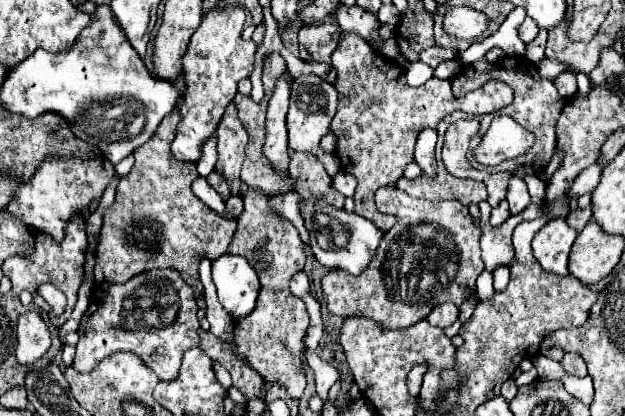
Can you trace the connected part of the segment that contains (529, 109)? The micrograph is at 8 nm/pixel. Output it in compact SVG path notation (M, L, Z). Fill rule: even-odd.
M504 57L504 59L498 61L498 63L486 63L484 59L476 61L476 63L464 67L462 73L452 79L452 83L454 83L454 93L456 93L456 97L462 97L462 95L466 95L468 91L474 91L474 89L478 89L478 87L482 87L484 83L494 81L494 79L496 79L496 81L504 81L504 83L508 83L508 85L514 89L514 101L512 101L508 107L504 107L502 111L496 111L496 113L490 113L490 115L482 115L482 117L480 117L480 127L482 127L482 129L487 128L488 130L490 121L492 121L496 115L506 113L506 115L510 115L510 117L516 119L516 122L520 123L522 127L526 127L528 131L534 133L536 145L528 151L528 155L522 155L522 157L518 157L518 159L506 160L504 163L496 165L496 167L487 167L479 164L474 159L474 149L482 138L482 134L477 134L472 138L472 142L470 142L468 158L472 166L479 170L508 171L508 173L512 173L512 175L516 175L516 177L520 177L520 179L524 179L526 175L538 175L538 173L542 173L542 171L548 167L548 163L552 161L552 155L554 155L554 149L556 149L554 129L556 129L556 123L558 123L558 117L560 117L560 113L562 113L562 107L564 107L566 99L558 95L558 89L554 87L552 81L546 81L546 79L542 79L542 77L538 75L536 65L534 65L532 61L528 61L526 57Z

